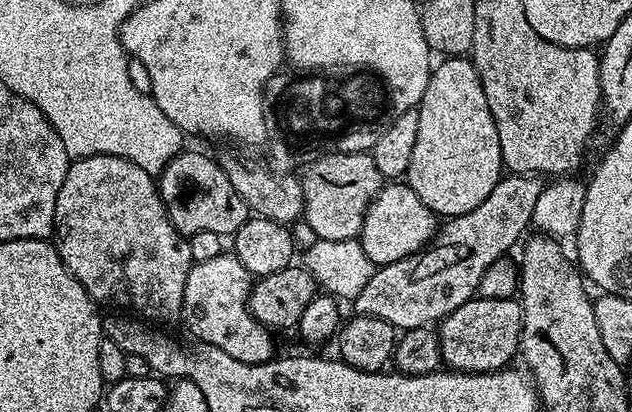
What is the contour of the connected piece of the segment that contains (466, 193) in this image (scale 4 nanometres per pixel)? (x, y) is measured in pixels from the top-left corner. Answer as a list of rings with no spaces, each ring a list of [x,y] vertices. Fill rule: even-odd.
[[[458,56],[446,57],[438,66],[436,63],[416,111],[419,136],[415,136],[407,184],[429,210],[446,219],[479,208],[491,196],[491,188],[501,181],[503,163],[499,132],[495,132],[495,120],[472,61]]]

